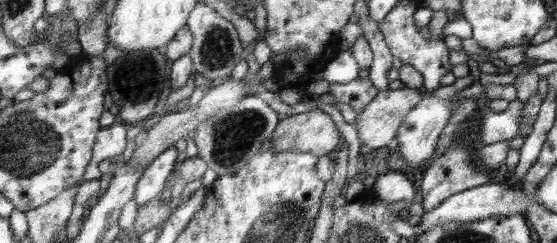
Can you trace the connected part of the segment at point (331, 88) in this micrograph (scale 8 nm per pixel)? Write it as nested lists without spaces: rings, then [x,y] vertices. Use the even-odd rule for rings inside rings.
[[[358,77],[348,84],[328,81],[328,93],[336,98],[336,101],[352,106],[356,114],[360,114],[366,106],[369,106],[378,92],[379,90],[372,85],[369,78],[360,79]]]

